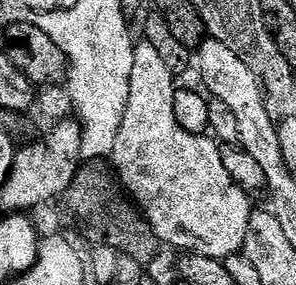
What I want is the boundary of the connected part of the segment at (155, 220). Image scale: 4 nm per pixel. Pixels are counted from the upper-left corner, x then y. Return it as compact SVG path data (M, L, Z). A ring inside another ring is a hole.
M146 41L136 42L133 71L129 77L129 99L121 129L117 129L117 143L113 145L109 159L123 190L137 204L160 244L183 253L222 261L242 252L253 199L237 186L233 177L229 177L225 161L221 161L220 144L214 138L206 134L194 135L177 125L177 117L173 113L173 97L177 90L175 79L169 65L161 61L161 57L152 51Z

